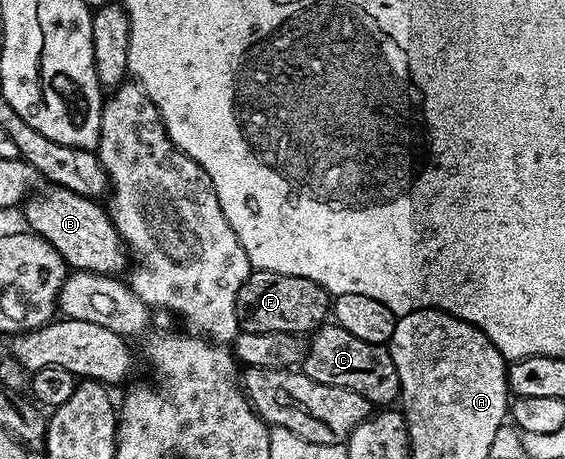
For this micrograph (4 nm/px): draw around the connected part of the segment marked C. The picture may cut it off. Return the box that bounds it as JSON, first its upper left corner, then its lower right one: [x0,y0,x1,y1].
[302,324,400,408]

